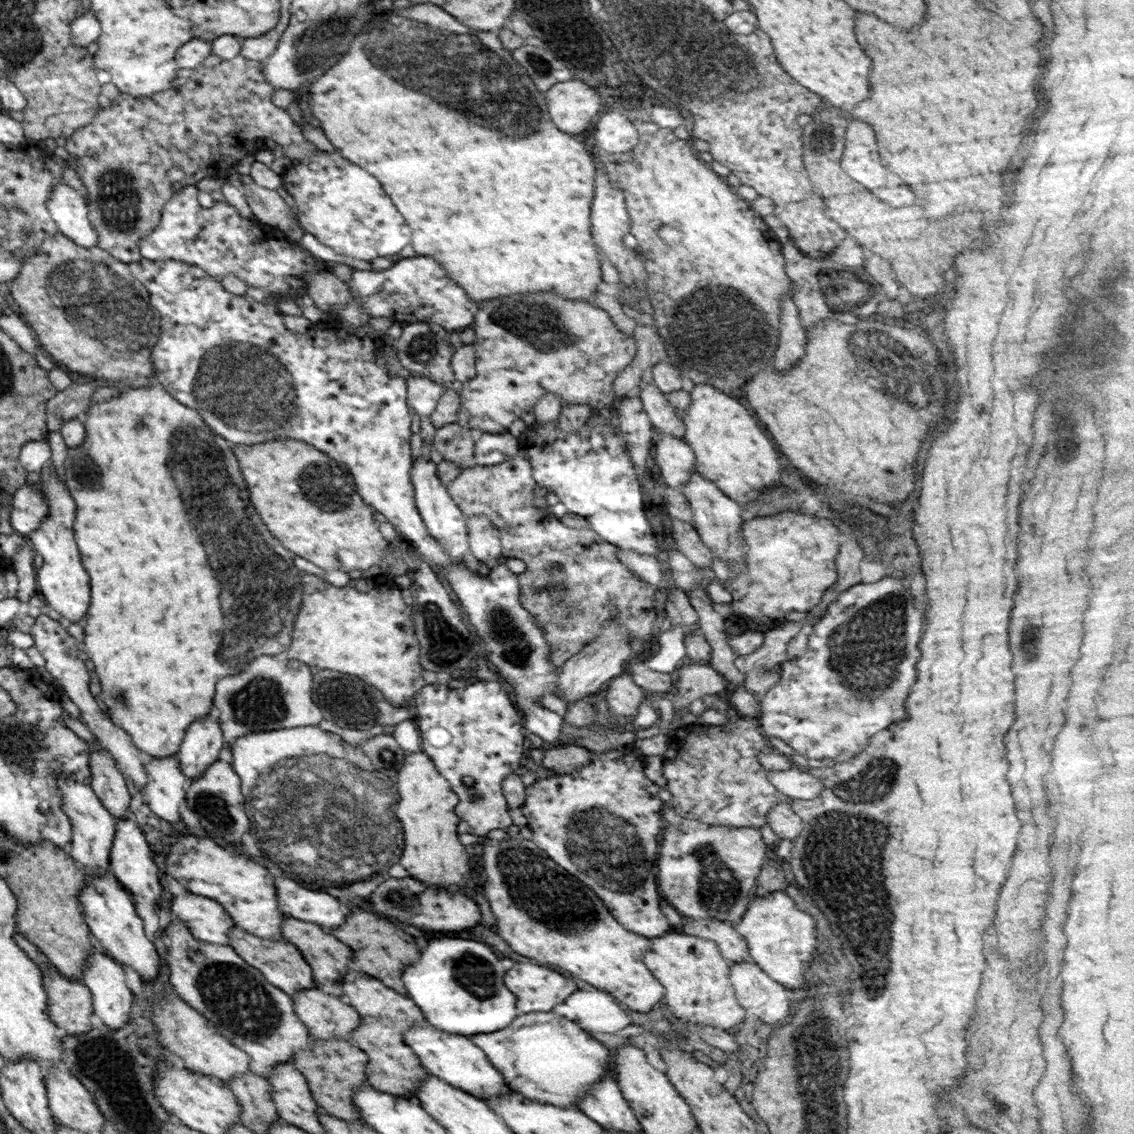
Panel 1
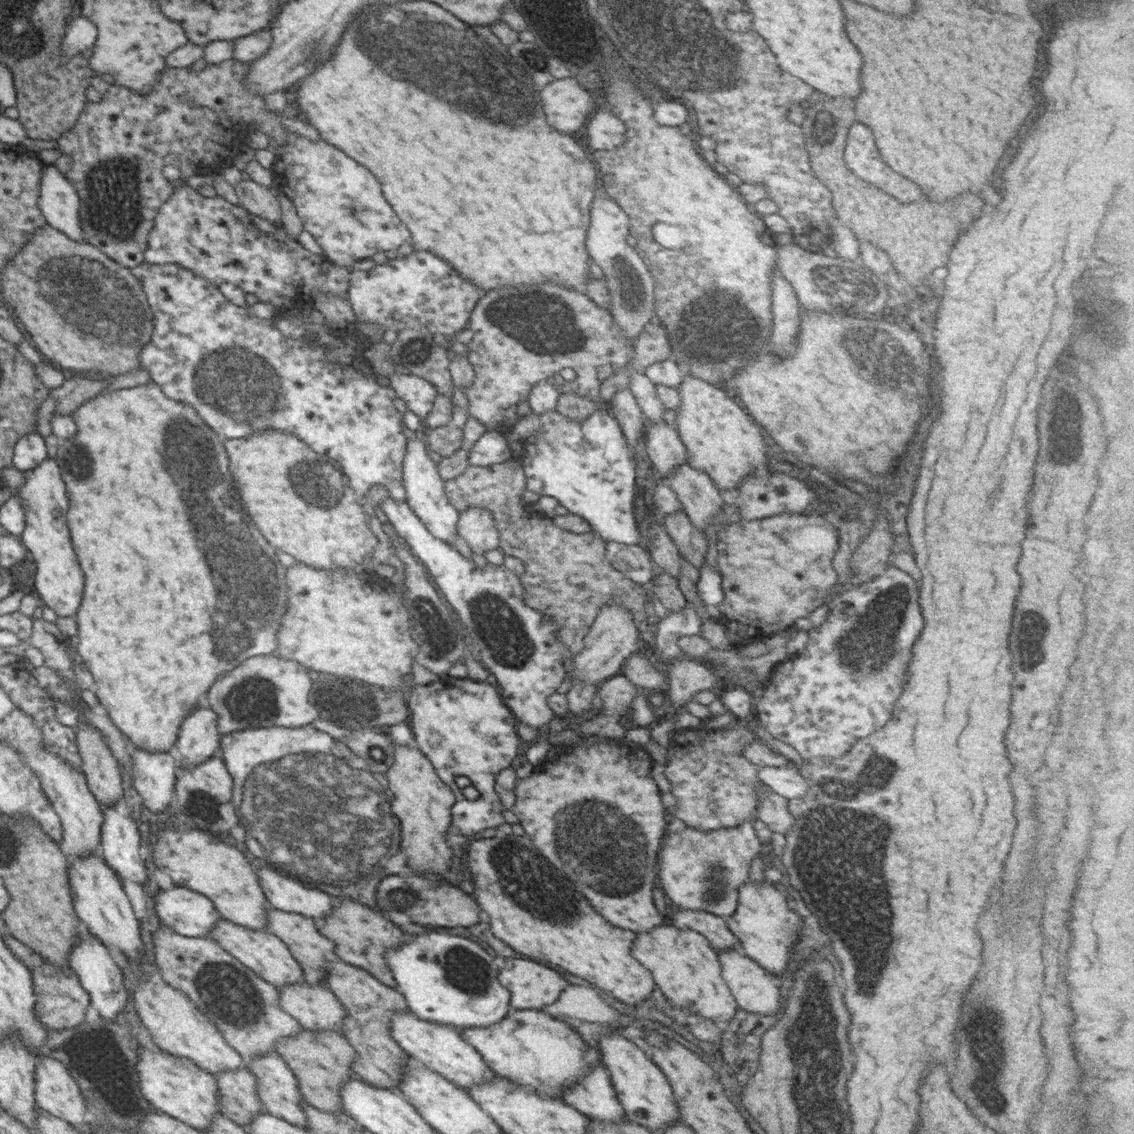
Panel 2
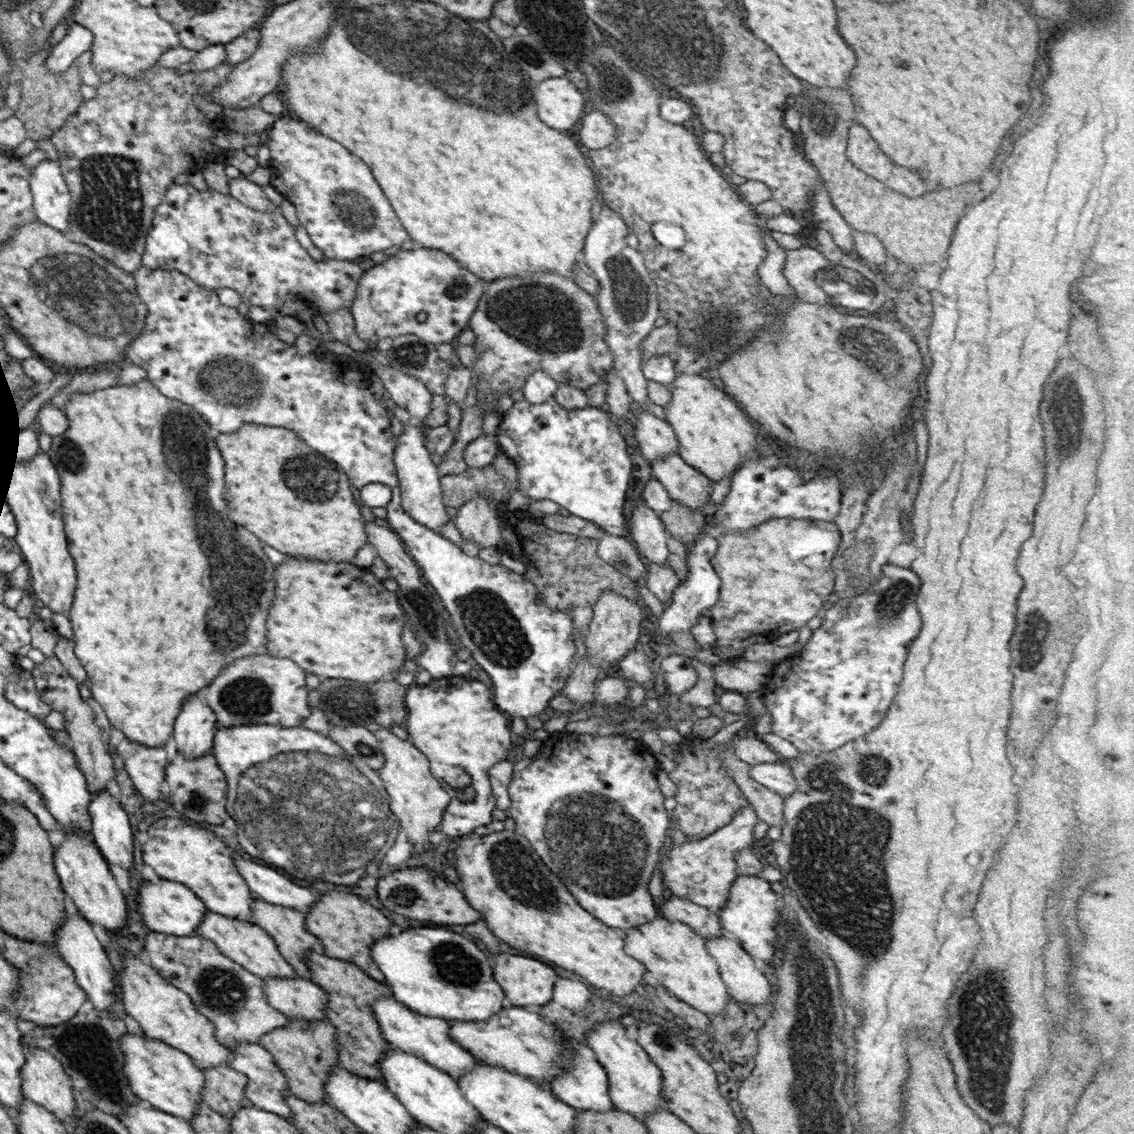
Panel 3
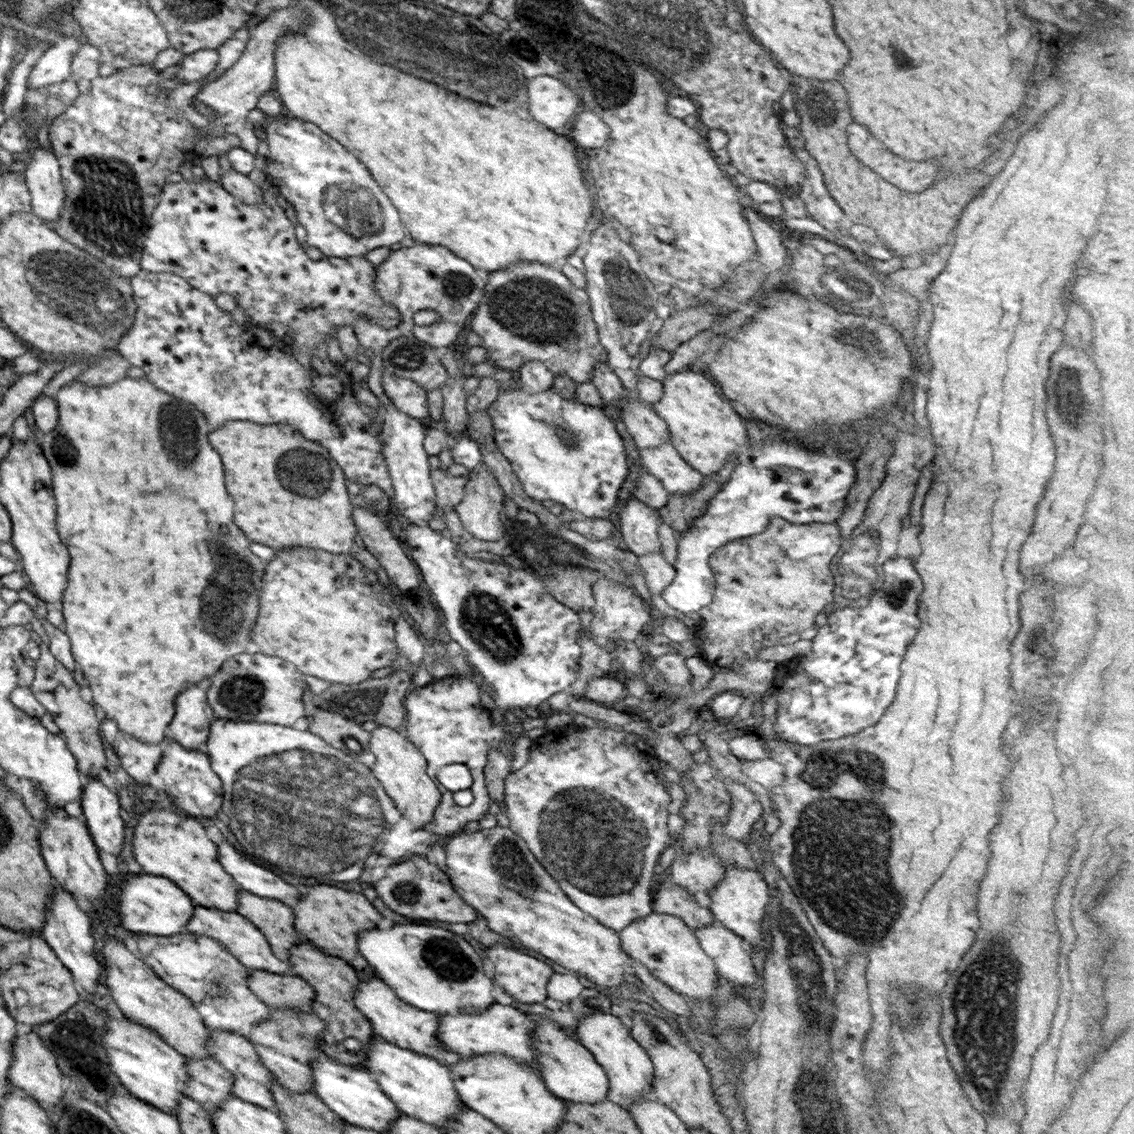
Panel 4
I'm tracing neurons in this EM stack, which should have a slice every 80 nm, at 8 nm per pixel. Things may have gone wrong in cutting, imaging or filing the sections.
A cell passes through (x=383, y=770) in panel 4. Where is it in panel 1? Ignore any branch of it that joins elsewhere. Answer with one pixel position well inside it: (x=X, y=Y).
(x=432, y=852)

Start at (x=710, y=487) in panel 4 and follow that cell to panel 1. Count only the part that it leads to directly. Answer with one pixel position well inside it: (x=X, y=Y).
(x=686, y=536)

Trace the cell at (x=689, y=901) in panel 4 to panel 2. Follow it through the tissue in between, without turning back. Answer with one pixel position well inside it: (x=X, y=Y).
(x=713, y=927)

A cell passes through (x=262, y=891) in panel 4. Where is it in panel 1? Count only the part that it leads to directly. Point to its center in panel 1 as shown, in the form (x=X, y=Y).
(x=308, y=906)

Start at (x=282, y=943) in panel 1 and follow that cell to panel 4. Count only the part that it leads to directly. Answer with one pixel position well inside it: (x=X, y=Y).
(x=249, y=946)

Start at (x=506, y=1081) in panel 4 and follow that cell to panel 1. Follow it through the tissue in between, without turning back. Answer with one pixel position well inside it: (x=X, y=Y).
(x=567, y=1133)

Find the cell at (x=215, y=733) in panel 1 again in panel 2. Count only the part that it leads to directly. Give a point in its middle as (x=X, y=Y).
(x=198, y=740)

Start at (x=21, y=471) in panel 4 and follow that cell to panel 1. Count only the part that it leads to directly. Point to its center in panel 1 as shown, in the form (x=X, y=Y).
(x=65, y=585)

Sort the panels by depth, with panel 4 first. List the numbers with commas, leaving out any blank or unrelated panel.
4, 3, 2, 1

